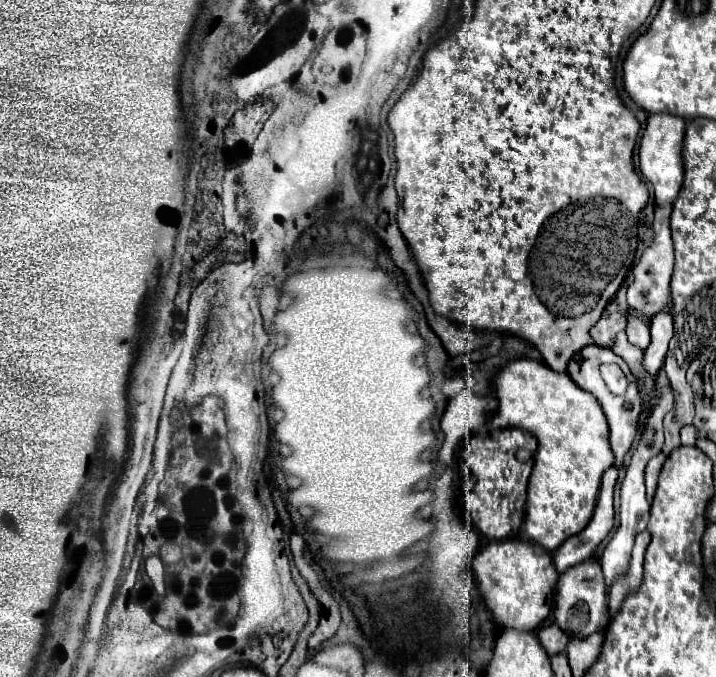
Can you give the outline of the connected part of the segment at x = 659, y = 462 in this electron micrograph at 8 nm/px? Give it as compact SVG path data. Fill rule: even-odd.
M661 453L661 455L653 457L653 459L647 463L647 469L645 469L645 485L647 485L647 501L649 501L649 503L653 501L655 487L657 487L657 483L659 483L659 471L661 471L665 459L667 459L667 457Z

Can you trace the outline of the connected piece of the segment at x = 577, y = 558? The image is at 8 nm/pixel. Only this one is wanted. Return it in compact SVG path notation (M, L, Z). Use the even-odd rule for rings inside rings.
M613 467L605 471L599 501L597 501L597 507L593 513L593 521L589 523L589 527L585 527L579 535L573 535L571 539L567 539L553 553L553 563L559 573L593 557L597 545L611 531L611 527L613 527L613 491L617 485L617 477L619 477L619 473Z

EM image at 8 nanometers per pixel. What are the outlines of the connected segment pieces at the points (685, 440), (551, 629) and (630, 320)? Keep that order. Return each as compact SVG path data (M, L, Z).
M687 425L680 431L680 439L683 446L695 446L697 437L699 437L699 431L693 425Z
M555 623L541 627L537 631L537 637L539 637L539 643L545 647L549 657L557 655L557 653L563 653L565 647L567 647L567 637Z
M629 309L627 311L627 339L629 339L629 343L644 351L649 347L649 341L651 341L649 335L651 335L649 323Z

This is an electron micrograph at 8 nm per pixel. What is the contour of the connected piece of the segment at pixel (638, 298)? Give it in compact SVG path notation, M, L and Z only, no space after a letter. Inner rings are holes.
M671 205L655 209L655 221L653 221L655 237L653 237L651 245L645 249L645 253L641 255L639 263L633 267L635 279L627 289L629 307L635 309L637 313L649 315L649 317L671 305L669 279L671 279L671 271L673 271L673 243L671 243L671 235L669 235L669 215L671 215Z

